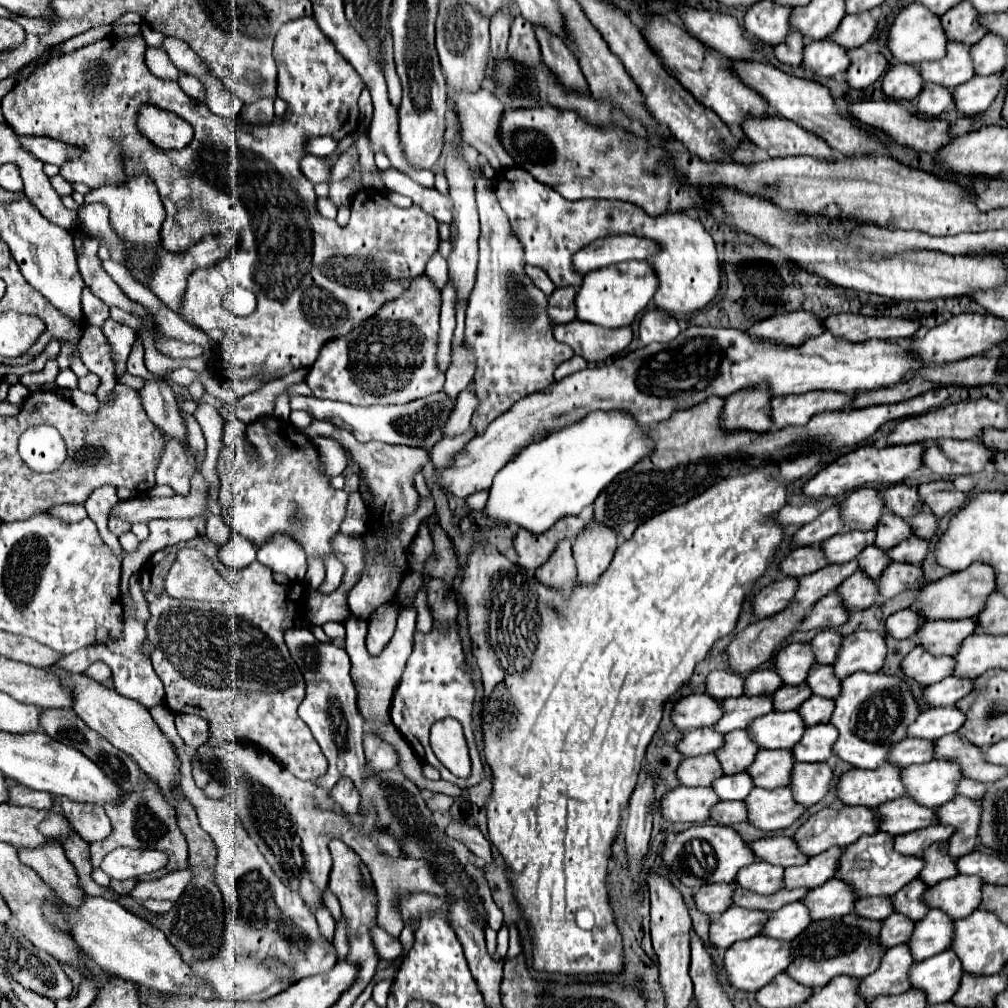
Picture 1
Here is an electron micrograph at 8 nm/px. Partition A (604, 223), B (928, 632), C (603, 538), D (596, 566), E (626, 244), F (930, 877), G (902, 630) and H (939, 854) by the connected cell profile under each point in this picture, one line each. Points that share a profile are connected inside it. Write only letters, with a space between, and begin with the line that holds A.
A
B
C D
E
F H
G

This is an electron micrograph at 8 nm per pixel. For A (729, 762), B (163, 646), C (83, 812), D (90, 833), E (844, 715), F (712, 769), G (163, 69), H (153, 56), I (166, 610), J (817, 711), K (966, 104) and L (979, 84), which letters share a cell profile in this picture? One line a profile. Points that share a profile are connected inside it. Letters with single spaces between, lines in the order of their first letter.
A
B I
C D
E
F
G H
J
K L

